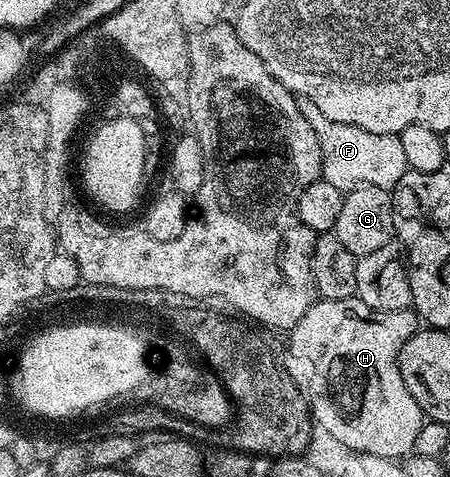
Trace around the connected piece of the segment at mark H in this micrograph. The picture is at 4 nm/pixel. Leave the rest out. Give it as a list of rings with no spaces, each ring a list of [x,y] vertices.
[[[320,298],[313,302],[310,312],[306,312],[306,316],[302,316],[302,320],[298,320],[298,324],[290,331],[292,338],[288,342],[288,346],[292,349],[292,354],[300,362],[308,365],[308,390],[306,386],[306,397],[310,407],[310,413],[315,424],[321,425],[330,432],[335,439],[340,440],[348,449],[356,451],[358,455],[369,454],[370,456],[380,456],[390,459],[400,460],[405,456],[413,453],[416,441],[418,440],[418,432],[424,427],[426,415],[420,409],[420,404],[414,400],[414,396],[410,396],[410,388],[406,388],[406,384],[402,380],[402,372],[400,371],[400,349],[402,344],[406,344],[406,340],[410,340],[410,336],[414,336],[418,329],[418,319],[416,311],[409,308],[406,310],[395,310],[394,312],[382,312],[370,308],[370,304],[362,304],[360,298],[347,298],[346,300],[330,300],[329,298]]]

